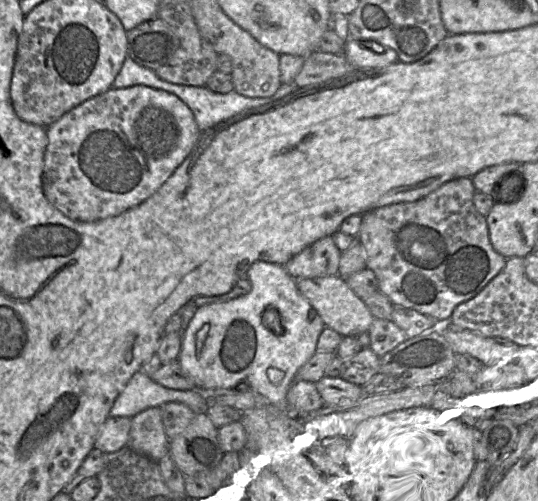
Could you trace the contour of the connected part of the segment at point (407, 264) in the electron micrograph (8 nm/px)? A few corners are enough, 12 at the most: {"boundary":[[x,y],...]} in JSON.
{"boundary":[[472,178],[363,214],[395,307],[447,323],[505,268]]}

